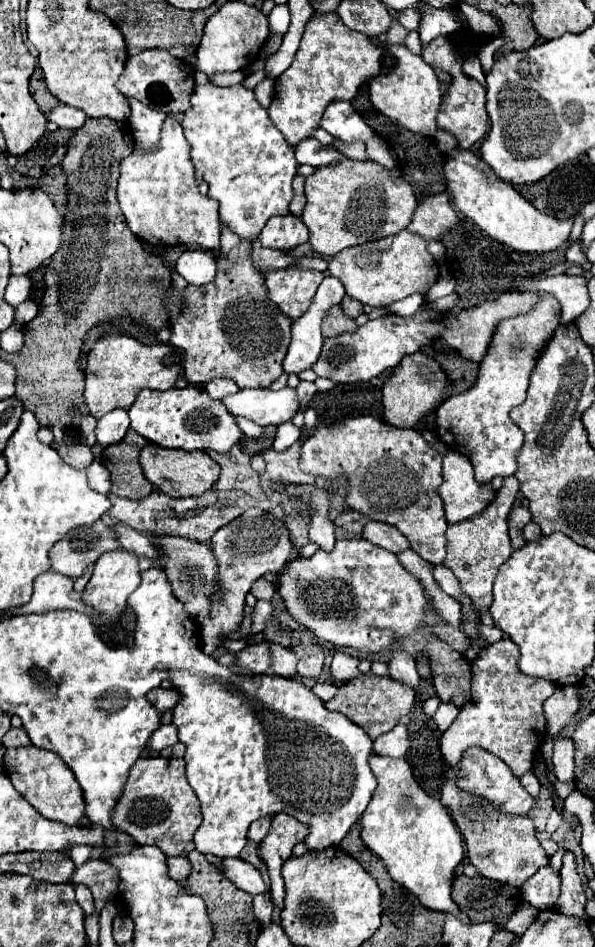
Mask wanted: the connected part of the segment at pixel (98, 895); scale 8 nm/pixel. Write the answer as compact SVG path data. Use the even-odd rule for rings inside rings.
M89 858L83 866L79 866L71 878L71 882L85 884L95 898L95 914L101 914L101 908L119 894L117 868L101 858Z

